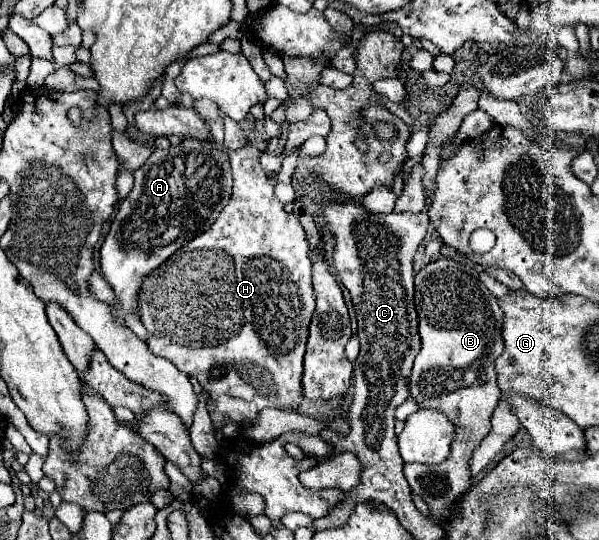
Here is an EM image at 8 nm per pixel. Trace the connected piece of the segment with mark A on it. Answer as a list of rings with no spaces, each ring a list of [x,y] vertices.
[[[182,137],[178,145],[156,149],[148,161],[134,171],[134,189],[118,205],[118,213],[100,251],[100,273],[120,299],[120,307],[112,307],[120,323],[124,323],[122,317],[126,311],[138,311],[136,297],[142,279],[192,237],[204,233],[218,219],[230,197],[230,157],[212,137]]]

